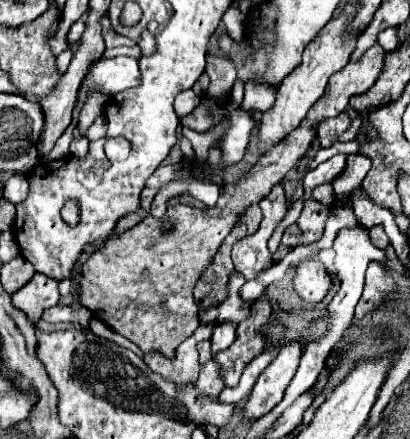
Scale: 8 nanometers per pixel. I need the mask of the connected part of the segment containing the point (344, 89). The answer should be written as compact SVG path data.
M374 44L364 58L348 62L340 72L336 72L326 86L326 94L320 102L316 102L316 106L312 106L312 110L308 110L308 118L304 118L300 128L292 130L284 142L278 142L272 150L268 150L268 154L264 154L238 184L228 184L226 194L220 196L214 208L196 210L186 204L178 204L166 212L166 220L172 224L170 228L164 228L164 220L146 216L130 230L112 238L112 242L106 242L104 250L94 252L82 266L80 278L72 282L72 294L78 292L78 300L98 320L132 340L142 352L160 350L166 356L174 356L178 344L182 344L198 328L196 318L200 308L196 306L192 294L194 284L236 224L236 216L242 214L246 206L264 198L272 186L276 186L302 156L306 156L320 120L340 114L352 96L364 94L376 82L380 70L384 70L386 56L388 52L380 44Z

